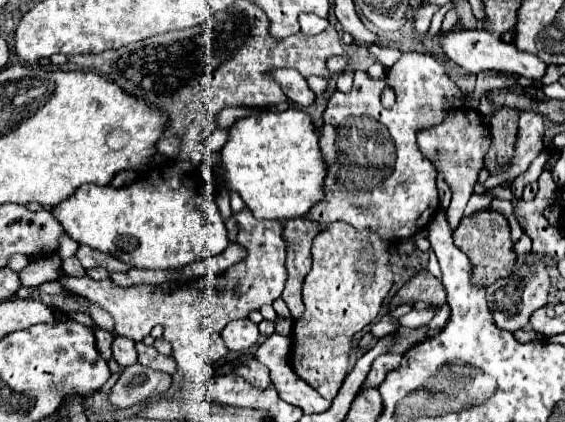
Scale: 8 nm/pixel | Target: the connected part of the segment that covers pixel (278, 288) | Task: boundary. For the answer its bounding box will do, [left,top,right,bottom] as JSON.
[59,208,287,364]

